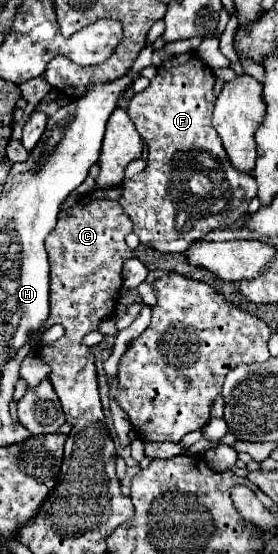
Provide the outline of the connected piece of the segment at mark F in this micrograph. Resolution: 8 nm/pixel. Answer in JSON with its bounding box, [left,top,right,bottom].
[121,52,257,252]

